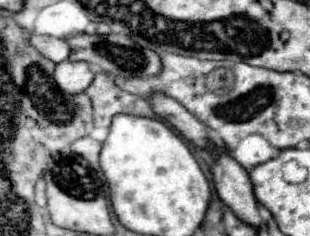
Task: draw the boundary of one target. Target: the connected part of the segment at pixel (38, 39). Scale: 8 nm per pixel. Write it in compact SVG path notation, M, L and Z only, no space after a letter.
M32 35L30 41L32 41L32 45L34 45L44 57L48 57L48 59L54 61L54 63L66 61L66 59L70 57L70 53L72 53L70 45L68 45L66 41L62 41L62 39L44 37L44 35Z

